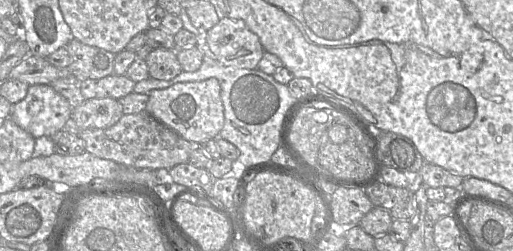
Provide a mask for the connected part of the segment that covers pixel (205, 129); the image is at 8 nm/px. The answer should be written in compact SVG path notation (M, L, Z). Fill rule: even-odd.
M216 78L179 82L165 89L152 90L145 111L194 145L216 139L224 125L220 83Z

